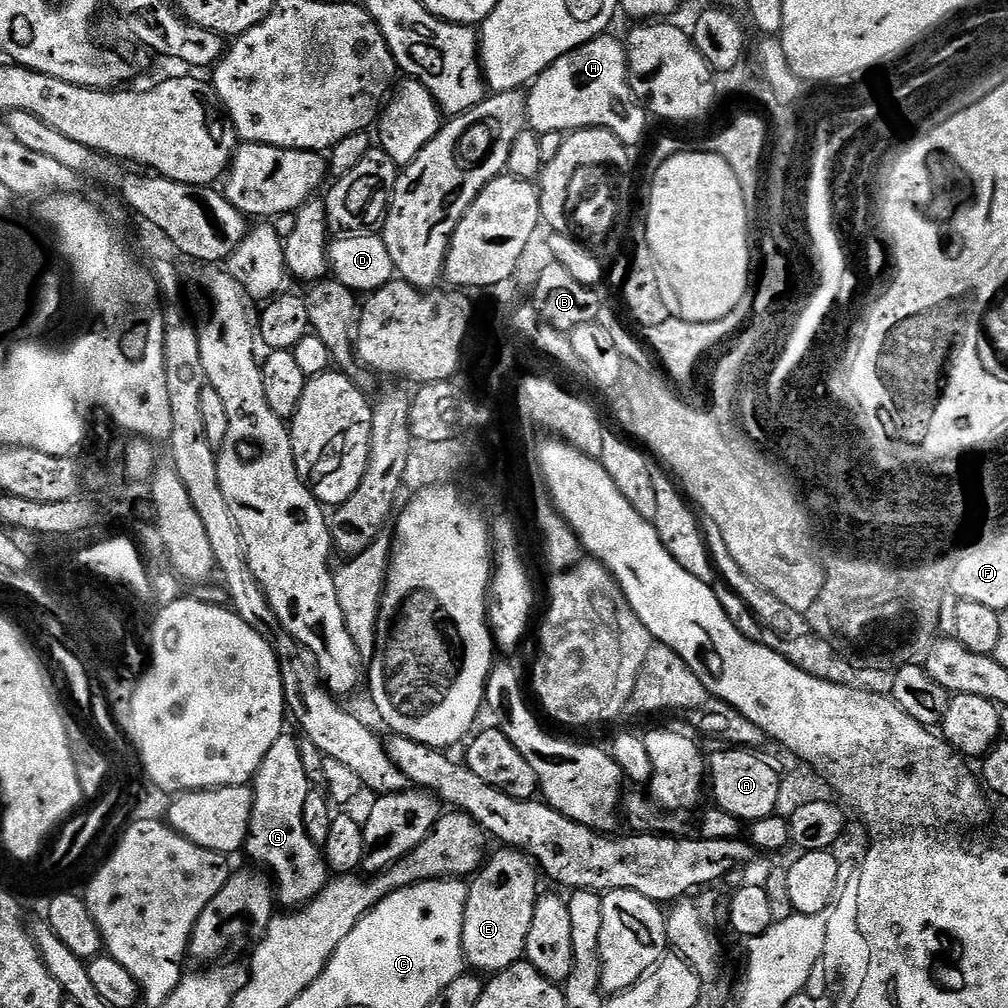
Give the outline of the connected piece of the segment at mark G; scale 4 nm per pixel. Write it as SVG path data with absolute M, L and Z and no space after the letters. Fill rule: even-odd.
M285 734L274 742L266 754L254 781L252 818L248 841L243 846L243 851L248 852L249 858L256 863L253 865L270 874L274 881L275 899L279 903L281 900L288 910L309 904L330 879L330 869L321 847L309 837L302 822L302 809L312 788L302 768L300 743L291 734Z

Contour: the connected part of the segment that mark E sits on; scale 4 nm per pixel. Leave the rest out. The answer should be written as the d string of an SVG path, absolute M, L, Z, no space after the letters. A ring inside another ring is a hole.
M504 846L499 850L501 852L496 852L493 856L491 853L487 857L486 863L471 877L468 884L468 901L462 926L462 946L467 967L480 974L485 974L484 972L495 974L525 959L526 934L530 934L530 921L534 918L534 906L538 895L536 889L538 869L532 857L518 848Z

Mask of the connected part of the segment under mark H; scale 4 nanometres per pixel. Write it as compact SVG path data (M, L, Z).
M612 34L596 36L590 42L570 50L554 62L527 89L528 128L537 134L569 134L583 128L613 127L612 113L619 110L630 92L628 54Z

